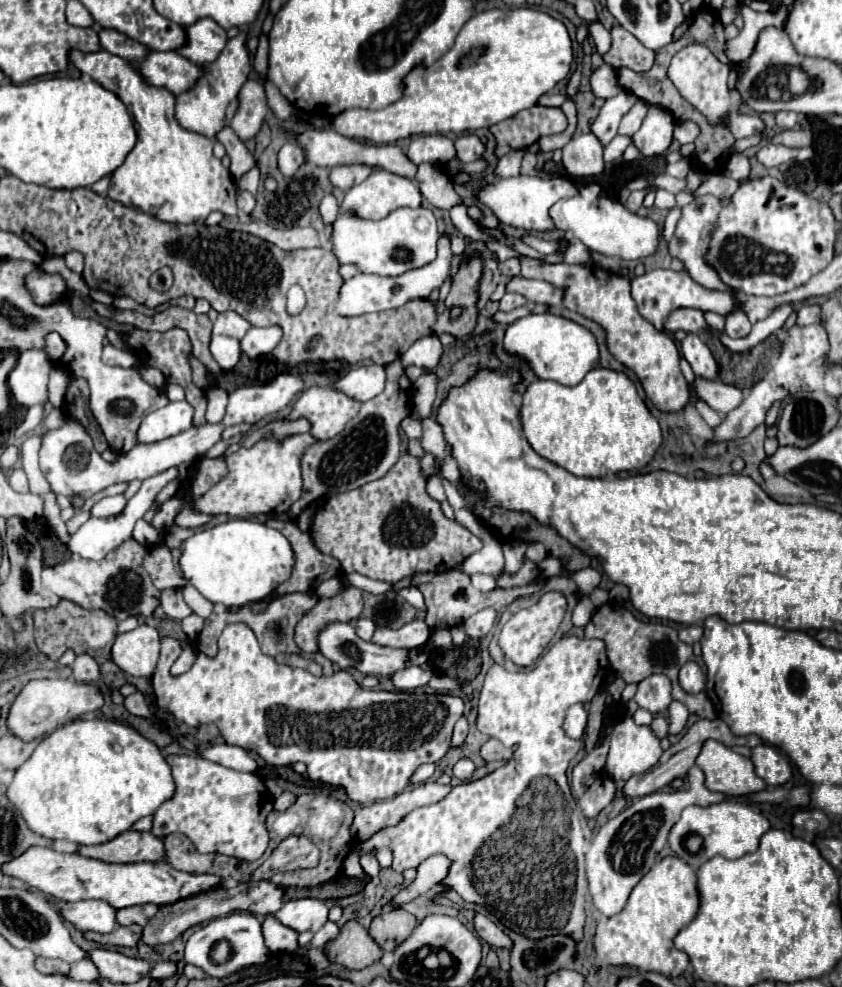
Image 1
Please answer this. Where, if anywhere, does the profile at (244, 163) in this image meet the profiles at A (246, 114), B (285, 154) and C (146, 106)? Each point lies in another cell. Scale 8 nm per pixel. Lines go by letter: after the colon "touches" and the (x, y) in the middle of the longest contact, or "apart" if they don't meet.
A: touches (236, 134)
B: apart
C: touches (231, 176)

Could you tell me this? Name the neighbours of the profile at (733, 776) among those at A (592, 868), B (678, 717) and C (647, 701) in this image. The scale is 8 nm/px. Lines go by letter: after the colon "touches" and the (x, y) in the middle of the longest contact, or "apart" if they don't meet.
A: touches (705, 782)
B: apart
C: apart

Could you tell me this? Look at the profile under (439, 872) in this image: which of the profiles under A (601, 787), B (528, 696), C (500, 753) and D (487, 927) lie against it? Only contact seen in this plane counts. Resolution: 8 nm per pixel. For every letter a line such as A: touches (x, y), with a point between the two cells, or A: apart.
A: apart
B: touches (439, 853)
C: apart
D: apart

